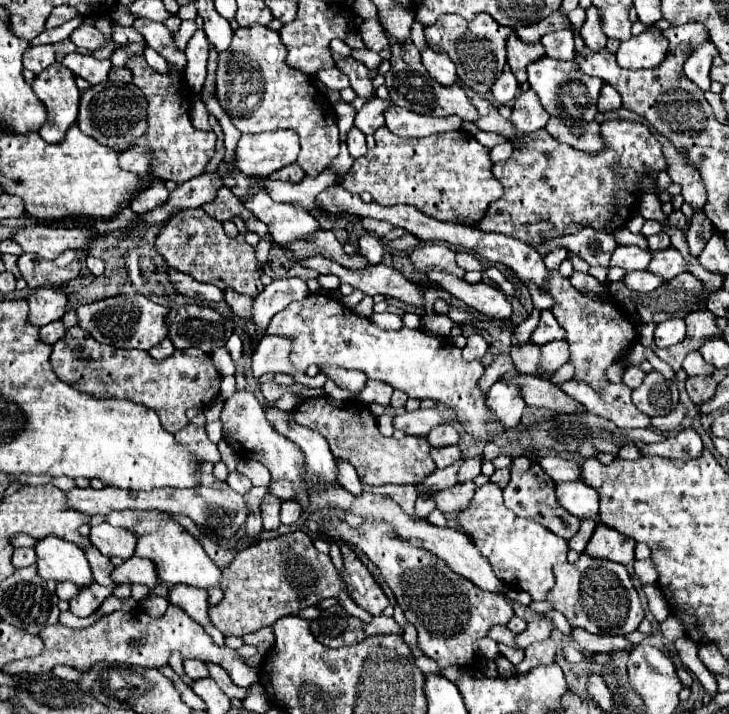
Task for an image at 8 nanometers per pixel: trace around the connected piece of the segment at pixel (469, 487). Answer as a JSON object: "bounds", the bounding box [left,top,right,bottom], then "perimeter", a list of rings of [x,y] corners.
{"bounds":[431,482,475,514],"perimeter":[[[463,482],[463,484],[455,484],[453,488],[447,488],[439,494],[433,494],[431,498],[435,500],[437,508],[443,514],[453,514],[453,512],[459,512],[459,510],[467,508],[471,504],[473,494],[475,494],[475,484],[473,482]]]}

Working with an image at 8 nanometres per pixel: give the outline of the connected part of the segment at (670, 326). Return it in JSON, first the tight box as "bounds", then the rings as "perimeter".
{"bounds":[655,318,685,348],"perimeter":[[[671,318],[655,328],[655,344],[659,348],[669,348],[685,338],[685,322],[681,318]]]}

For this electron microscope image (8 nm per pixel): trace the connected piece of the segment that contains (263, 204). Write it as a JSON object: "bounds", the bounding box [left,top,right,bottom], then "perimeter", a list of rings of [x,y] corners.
{"bounds":[243,190,319,246],"perimeter":[[[257,190],[243,204],[253,216],[267,224],[271,236],[281,246],[297,238],[309,238],[315,230],[319,230],[319,222],[311,216],[311,212],[297,204],[275,202],[265,190]]]}

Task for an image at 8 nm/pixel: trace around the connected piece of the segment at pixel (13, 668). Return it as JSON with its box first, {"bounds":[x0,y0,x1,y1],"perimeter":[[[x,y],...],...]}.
{"bounds":[3,606,259,688],"perimeter":[[[169,606],[163,618],[151,618],[143,610],[135,608],[131,612],[111,612],[101,616],[97,622],[93,622],[87,628],[67,628],[63,624],[47,626],[41,630],[41,640],[45,642],[45,650],[31,660],[17,660],[11,662],[3,672],[7,674],[41,674],[41,672],[51,672],[55,666],[71,666],[79,672],[91,670],[99,662],[107,664],[129,664],[135,668],[159,668],[165,666],[171,652],[181,652],[183,658],[199,658],[203,662],[215,662],[223,666],[233,680],[233,684],[241,688],[249,688],[253,682],[259,680],[259,674],[255,668],[247,666],[235,650],[227,646],[217,646],[211,636],[203,630],[201,624],[195,624],[193,618],[189,618],[183,610],[177,606]]]}

